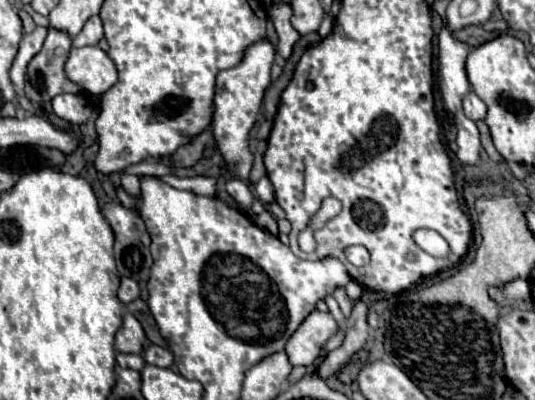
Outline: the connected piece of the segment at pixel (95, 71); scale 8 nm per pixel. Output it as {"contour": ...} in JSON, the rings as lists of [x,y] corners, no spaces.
{"contour":[[[97,45],[81,49],[73,47],[65,63],[65,73],[81,89],[97,97],[117,83],[117,69],[113,61]]]}

